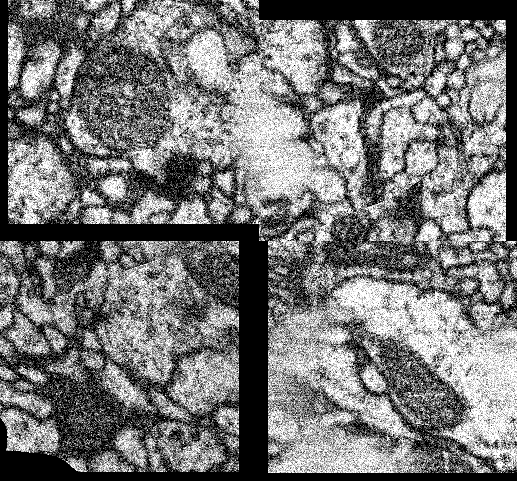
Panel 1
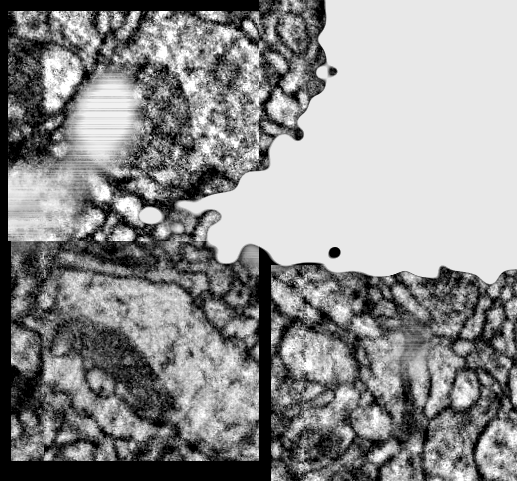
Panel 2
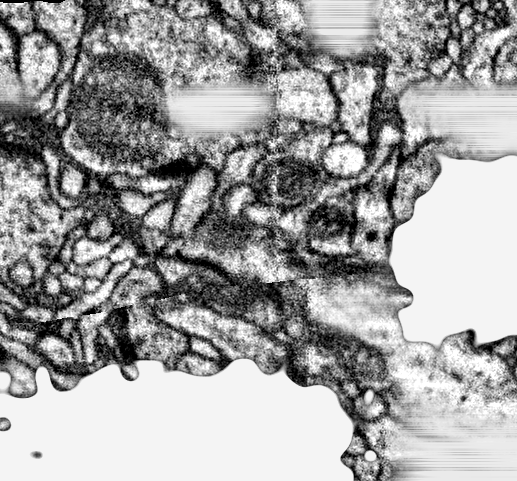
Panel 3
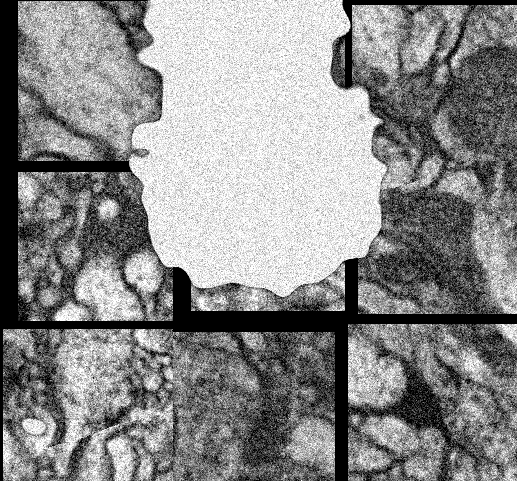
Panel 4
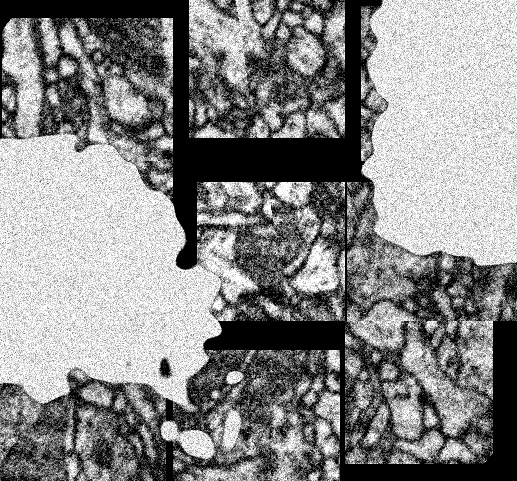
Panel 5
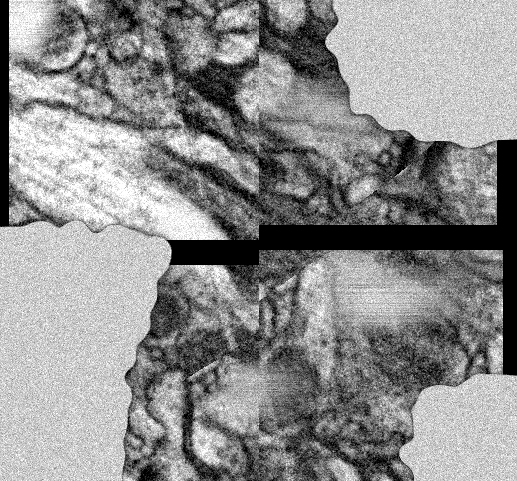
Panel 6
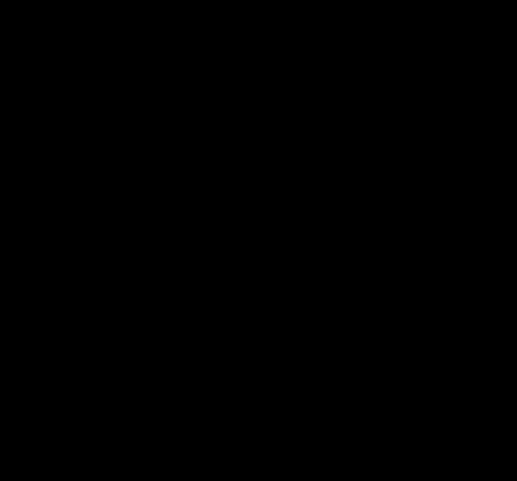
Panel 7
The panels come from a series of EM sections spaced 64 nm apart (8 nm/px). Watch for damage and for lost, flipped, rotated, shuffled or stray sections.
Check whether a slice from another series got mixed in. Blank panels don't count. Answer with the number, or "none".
5

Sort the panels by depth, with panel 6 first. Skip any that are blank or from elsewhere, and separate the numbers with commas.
6, 4, 3, 2, 1

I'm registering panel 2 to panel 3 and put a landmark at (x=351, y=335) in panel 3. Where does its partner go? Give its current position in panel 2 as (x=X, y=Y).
(x=88, y=316)

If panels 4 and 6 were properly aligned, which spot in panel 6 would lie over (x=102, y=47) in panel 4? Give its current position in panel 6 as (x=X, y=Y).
(x=56, y=188)

